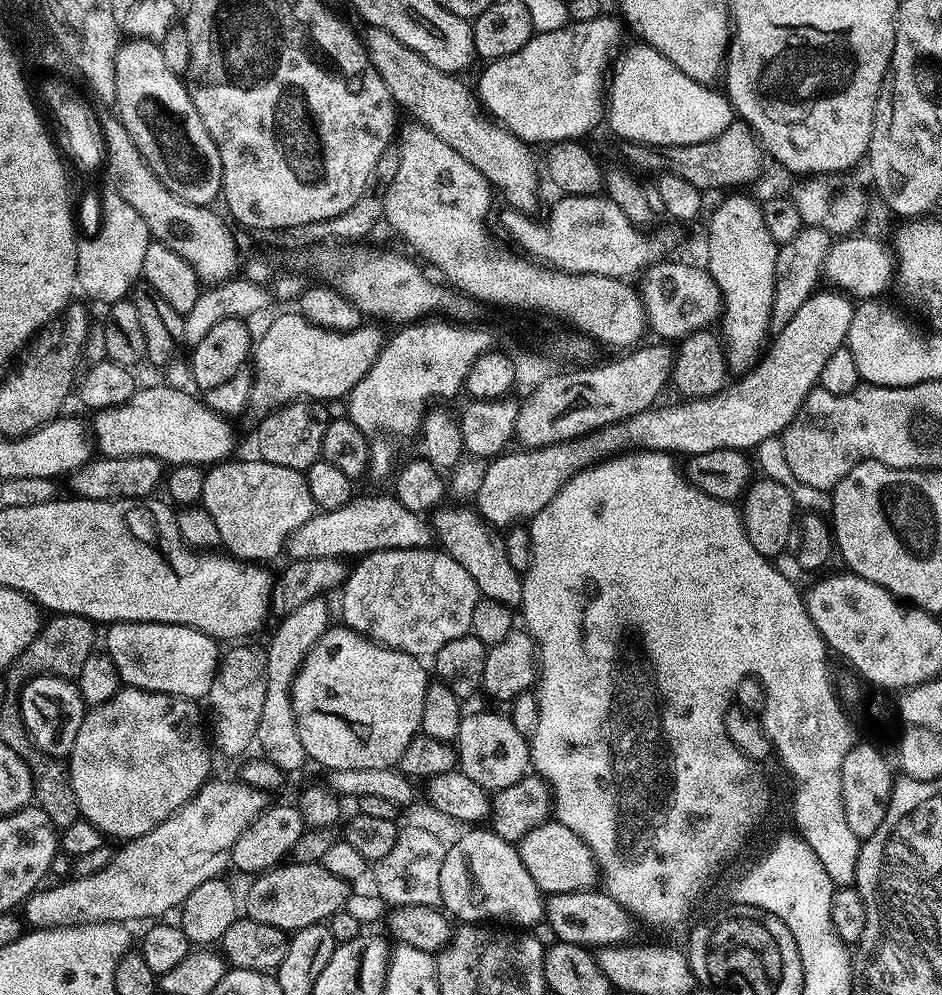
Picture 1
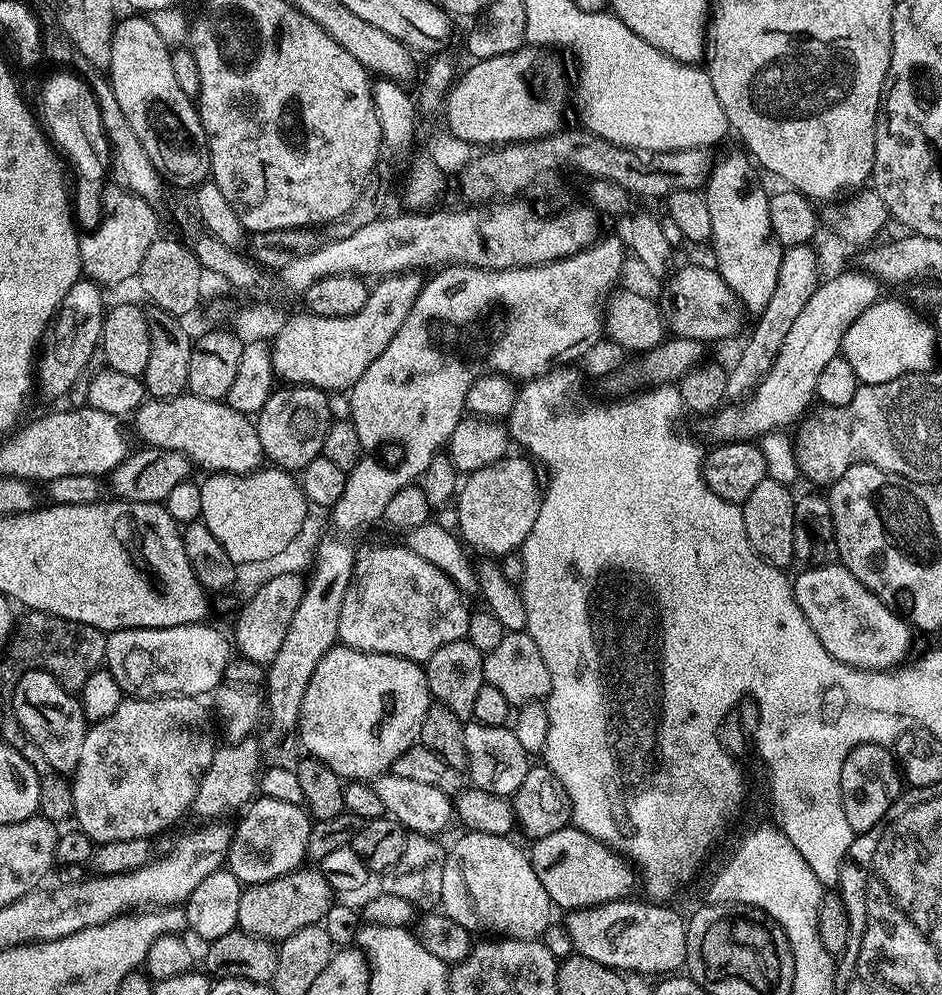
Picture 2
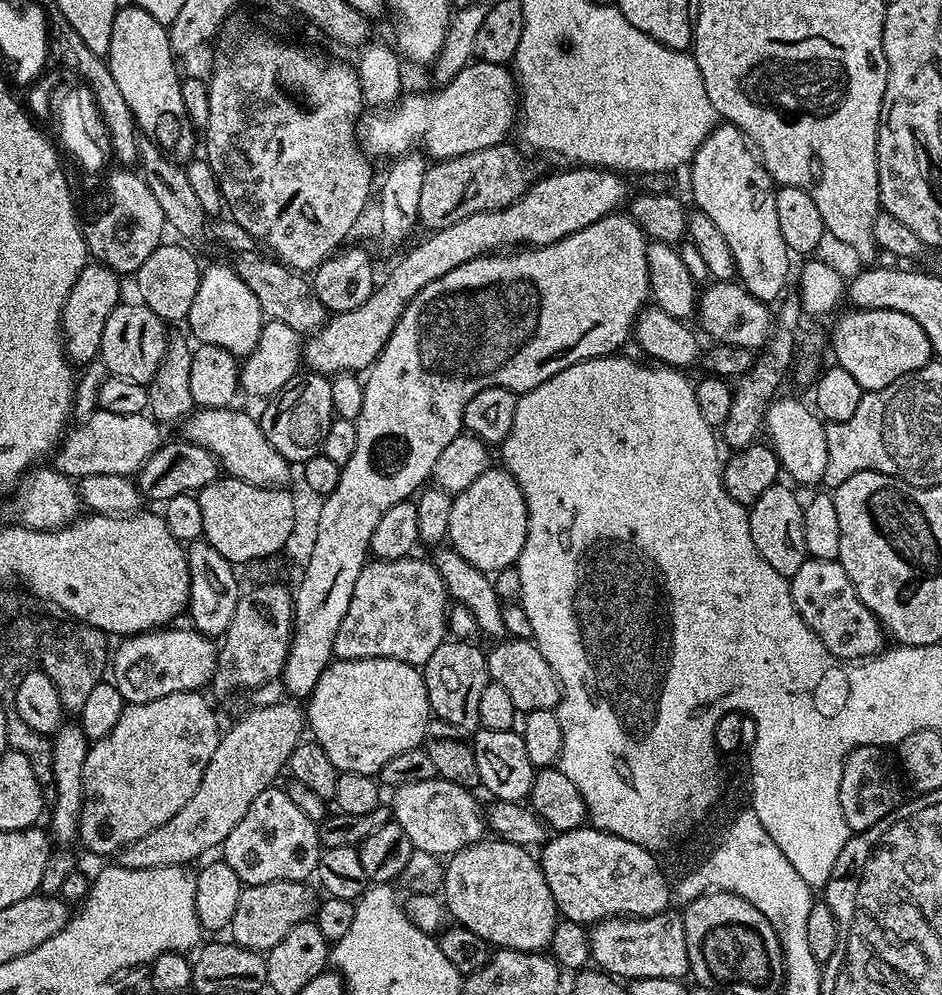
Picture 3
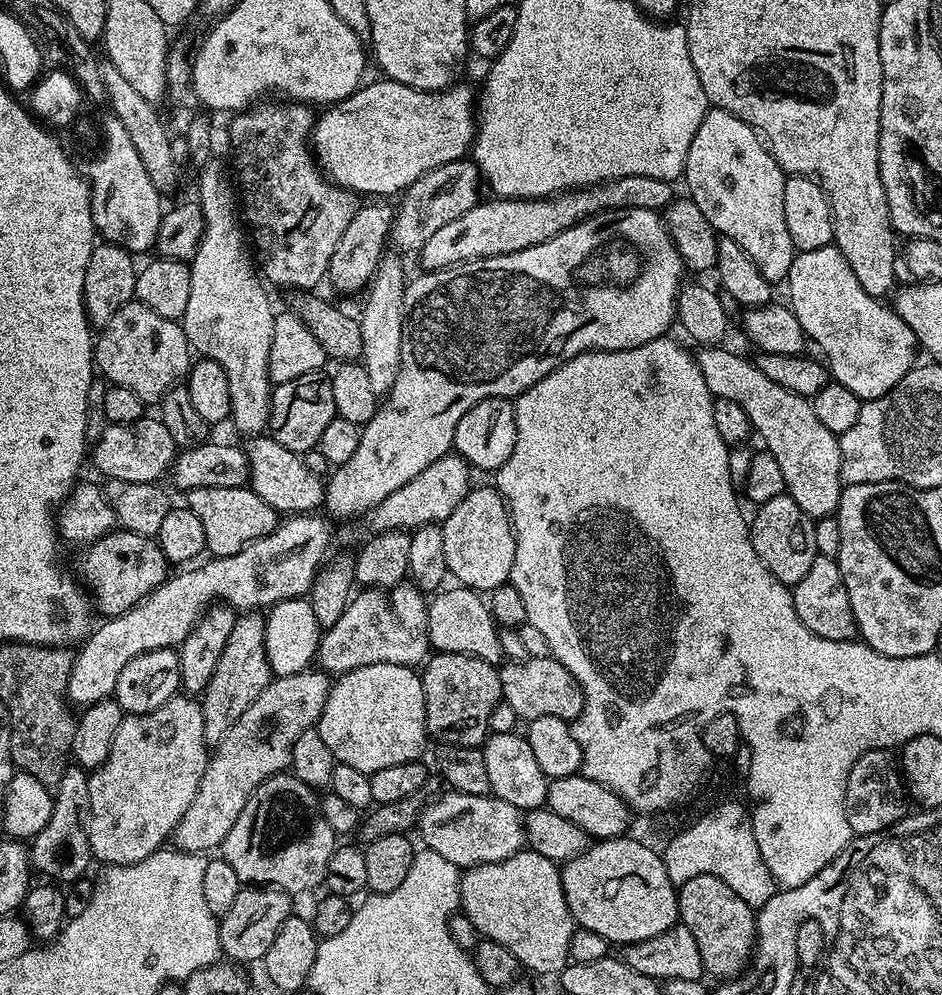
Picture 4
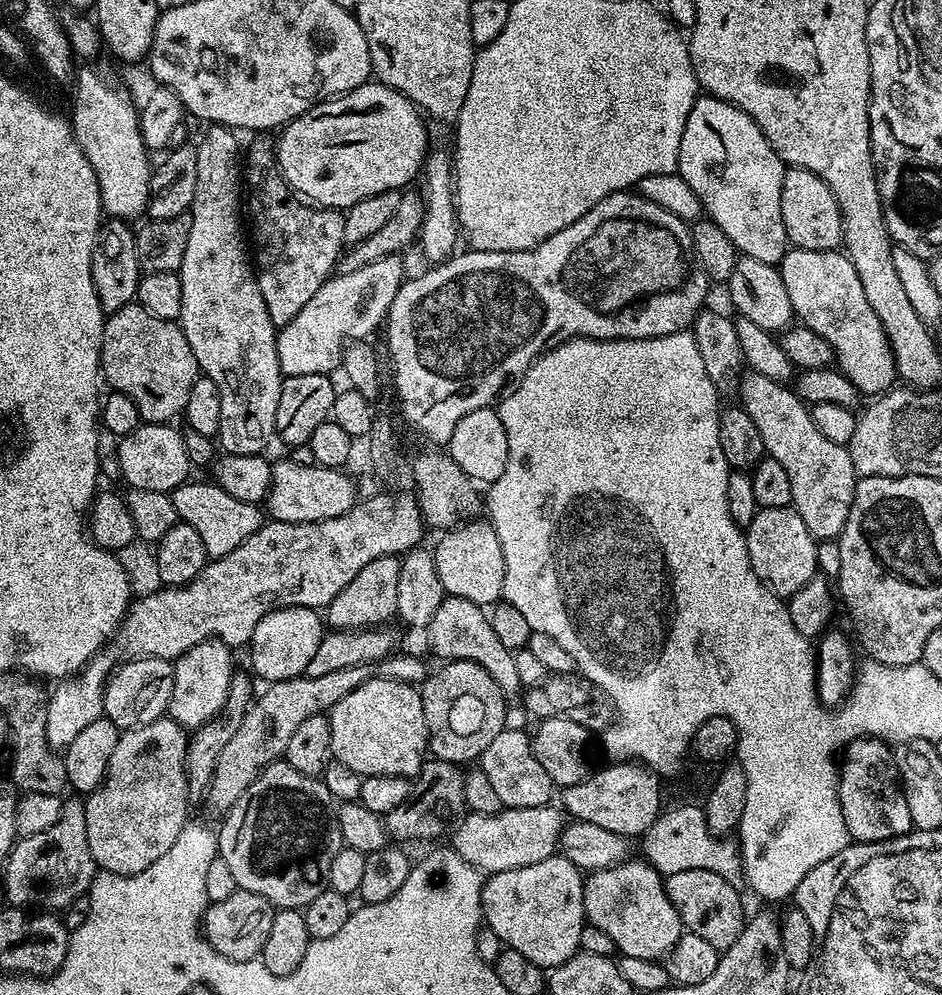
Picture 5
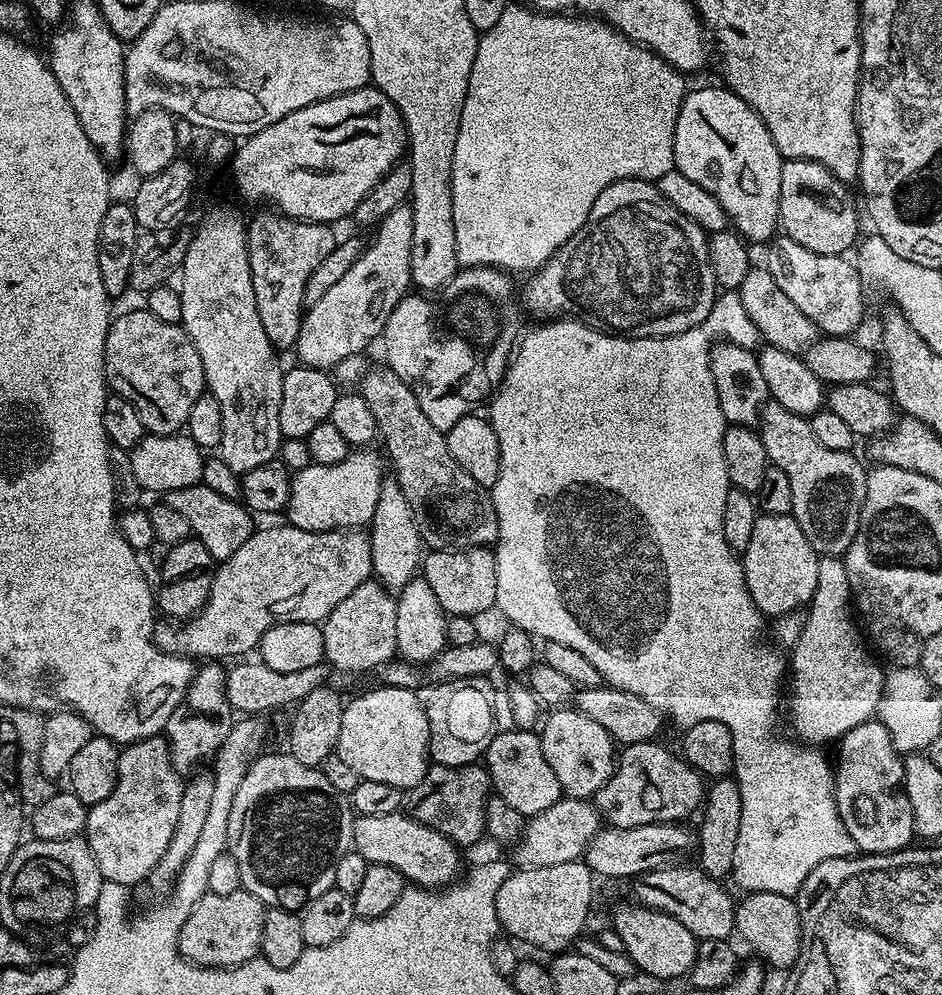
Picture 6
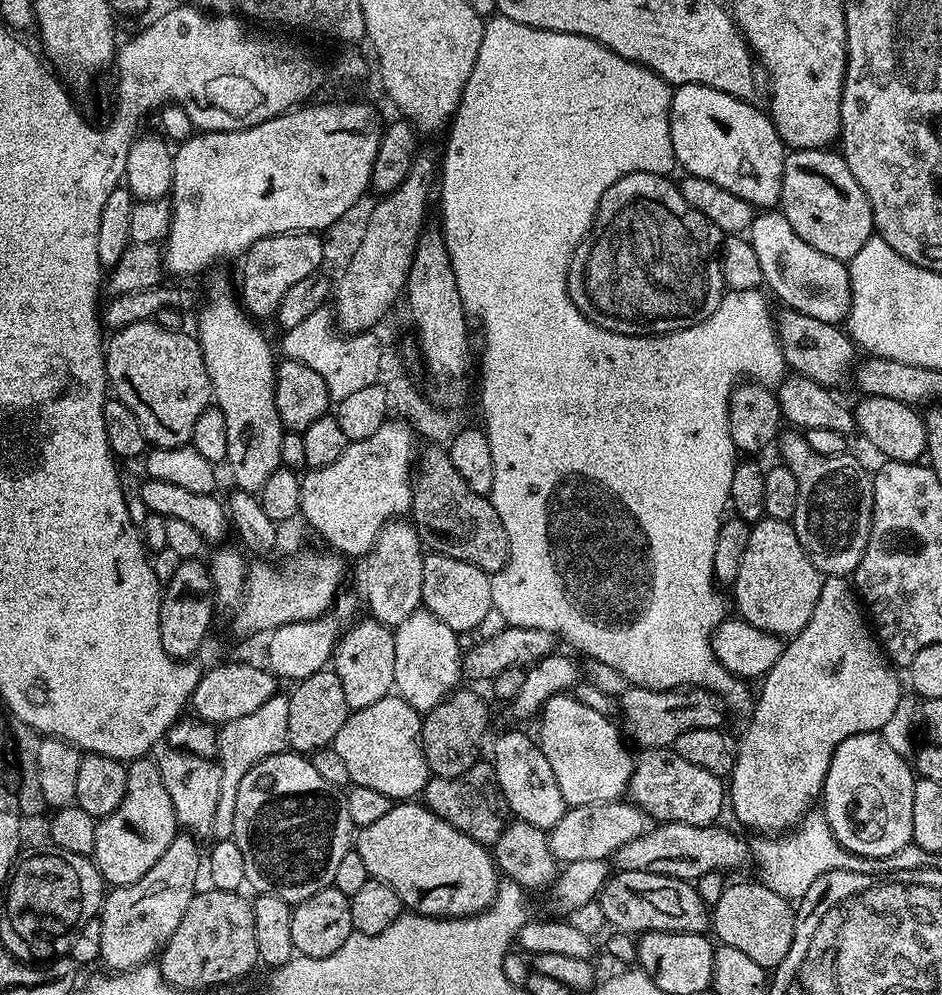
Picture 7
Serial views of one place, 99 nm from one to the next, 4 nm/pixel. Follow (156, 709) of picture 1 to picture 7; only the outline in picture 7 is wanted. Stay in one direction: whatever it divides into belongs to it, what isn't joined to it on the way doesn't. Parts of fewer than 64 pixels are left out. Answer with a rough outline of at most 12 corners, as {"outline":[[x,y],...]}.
{"outline":[[156,761],[127,765],[126,796],[96,825],[105,885],[133,884],[178,834]]}

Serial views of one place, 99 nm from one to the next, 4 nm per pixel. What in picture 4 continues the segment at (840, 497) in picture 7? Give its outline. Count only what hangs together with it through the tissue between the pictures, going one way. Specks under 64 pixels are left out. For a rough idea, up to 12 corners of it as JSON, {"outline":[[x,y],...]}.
{"outline":[[725,346],[695,353],[810,517],[840,504],[840,441],[809,397]]}

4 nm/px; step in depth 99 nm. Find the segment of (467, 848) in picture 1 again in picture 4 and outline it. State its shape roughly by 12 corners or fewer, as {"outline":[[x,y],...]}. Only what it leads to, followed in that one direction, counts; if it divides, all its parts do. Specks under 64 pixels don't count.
{"outline":[[557,861],[461,875],[460,907],[521,969],[559,974],[578,925]]}

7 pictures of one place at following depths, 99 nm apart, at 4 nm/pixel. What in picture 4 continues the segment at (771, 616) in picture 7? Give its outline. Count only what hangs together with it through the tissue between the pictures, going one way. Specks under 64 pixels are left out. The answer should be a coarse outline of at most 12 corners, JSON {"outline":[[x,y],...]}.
{"outline":[[787,494],[750,520],[778,582],[802,582],[818,555],[813,517]]}

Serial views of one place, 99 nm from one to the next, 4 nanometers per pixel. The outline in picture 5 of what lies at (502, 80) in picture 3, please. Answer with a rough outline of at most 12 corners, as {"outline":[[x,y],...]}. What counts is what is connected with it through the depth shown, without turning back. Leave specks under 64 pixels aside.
{"outline":[[367,82],[284,125],[297,197],[347,210],[407,189],[425,117]]}

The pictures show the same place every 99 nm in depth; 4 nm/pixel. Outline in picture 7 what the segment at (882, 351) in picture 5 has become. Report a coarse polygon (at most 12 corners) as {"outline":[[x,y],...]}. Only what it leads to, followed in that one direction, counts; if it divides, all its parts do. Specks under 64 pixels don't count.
{"outline":[[779,210],[752,221],[764,284],[784,308],[839,325],[848,265],[806,246]]}

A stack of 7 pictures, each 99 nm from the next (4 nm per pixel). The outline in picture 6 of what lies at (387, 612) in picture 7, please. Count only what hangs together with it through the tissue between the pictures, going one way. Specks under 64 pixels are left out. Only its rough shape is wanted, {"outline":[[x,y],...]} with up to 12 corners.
{"outline":[[395,477],[379,488],[368,537],[379,583],[417,575],[422,538]]}

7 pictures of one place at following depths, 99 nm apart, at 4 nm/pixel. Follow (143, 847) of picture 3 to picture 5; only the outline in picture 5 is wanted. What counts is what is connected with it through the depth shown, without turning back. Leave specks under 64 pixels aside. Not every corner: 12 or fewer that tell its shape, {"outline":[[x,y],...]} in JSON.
{"outline":[[420,656],[295,676],[255,697],[206,797],[226,814],[294,730],[378,677],[419,685]]}

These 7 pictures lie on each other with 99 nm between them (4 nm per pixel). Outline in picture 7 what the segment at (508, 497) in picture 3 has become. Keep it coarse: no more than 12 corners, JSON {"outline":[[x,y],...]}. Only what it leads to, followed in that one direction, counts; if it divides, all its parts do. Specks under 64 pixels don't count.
{"outline":[[425,555],[423,607],[472,632],[493,606],[489,573]]}

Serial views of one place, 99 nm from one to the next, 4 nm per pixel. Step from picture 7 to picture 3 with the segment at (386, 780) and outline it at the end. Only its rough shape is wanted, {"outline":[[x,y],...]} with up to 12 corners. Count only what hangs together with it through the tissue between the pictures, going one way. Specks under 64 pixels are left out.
{"outline":[[338,660],[306,700],[336,771],[376,776],[421,747],[424,673]]}

